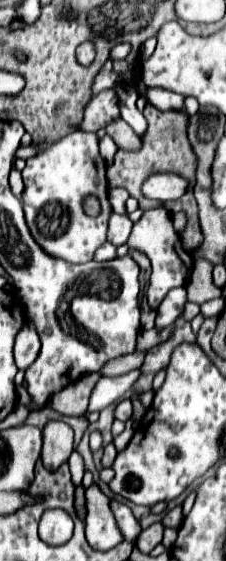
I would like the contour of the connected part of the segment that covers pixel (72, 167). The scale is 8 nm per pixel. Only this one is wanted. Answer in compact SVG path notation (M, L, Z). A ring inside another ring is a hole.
M71 133L61 137L59 141L51 143L47 149L43 149L39 155L27 159L27 165L23 169L23 211L27 227L37 241L37 245L47 251L47 255L53 255L57 259L65 259L67 263L87 263L93 259L93 253L97 247L105 243L107 233L107 221L111 213L111 205L107 199L107 179L105 179L105 161L99 155L99 139L95 133ZM87 195L95 195L101 203L101 213L97 217L87 217L83 213L83 199Z

